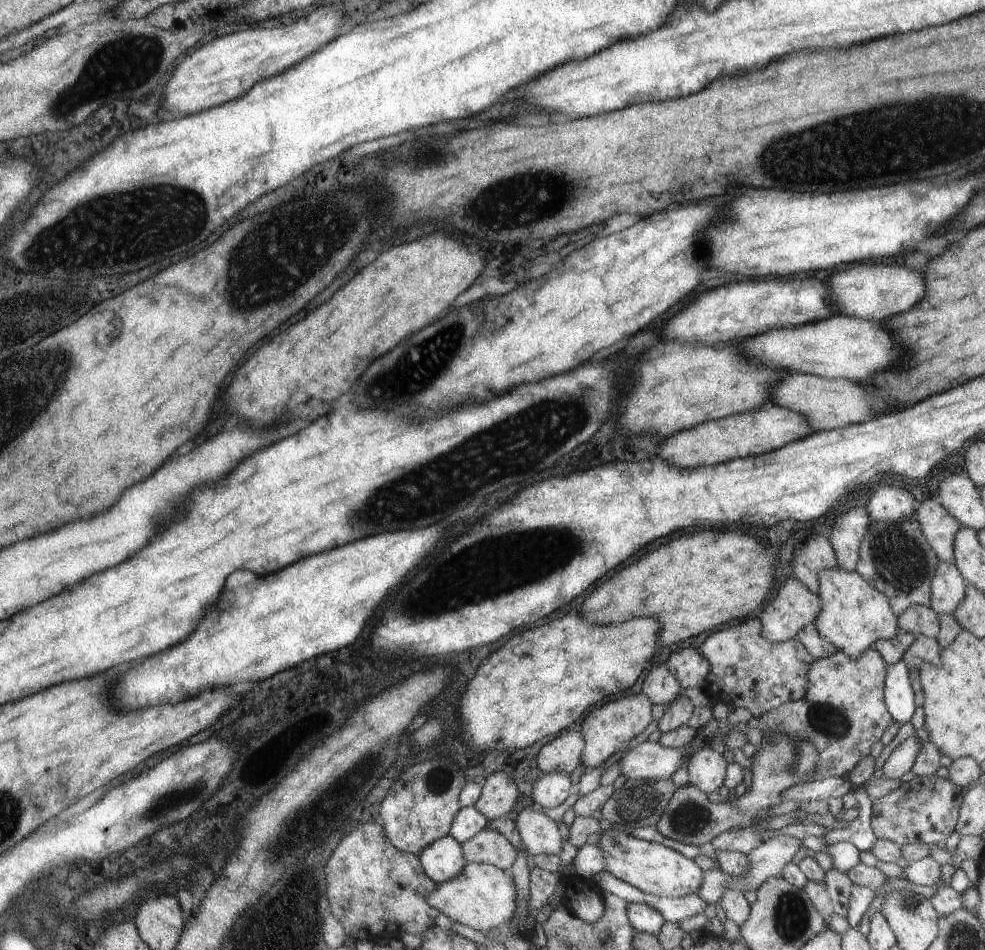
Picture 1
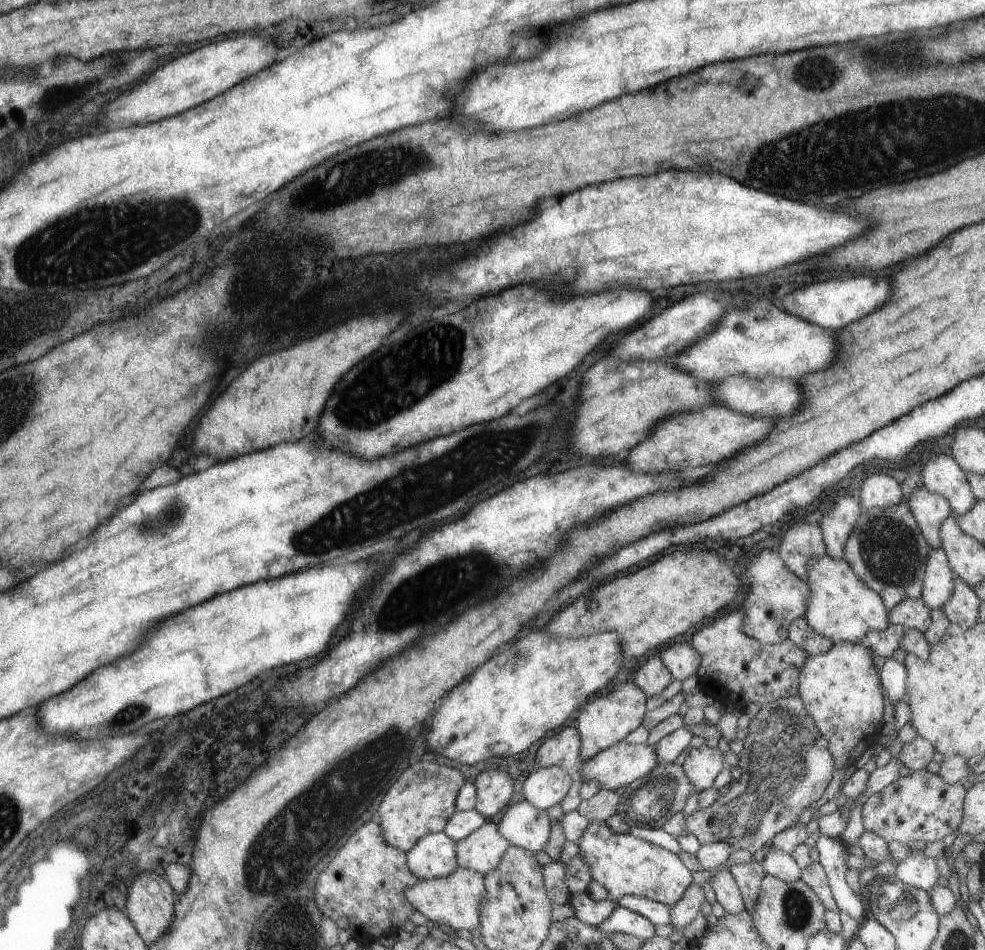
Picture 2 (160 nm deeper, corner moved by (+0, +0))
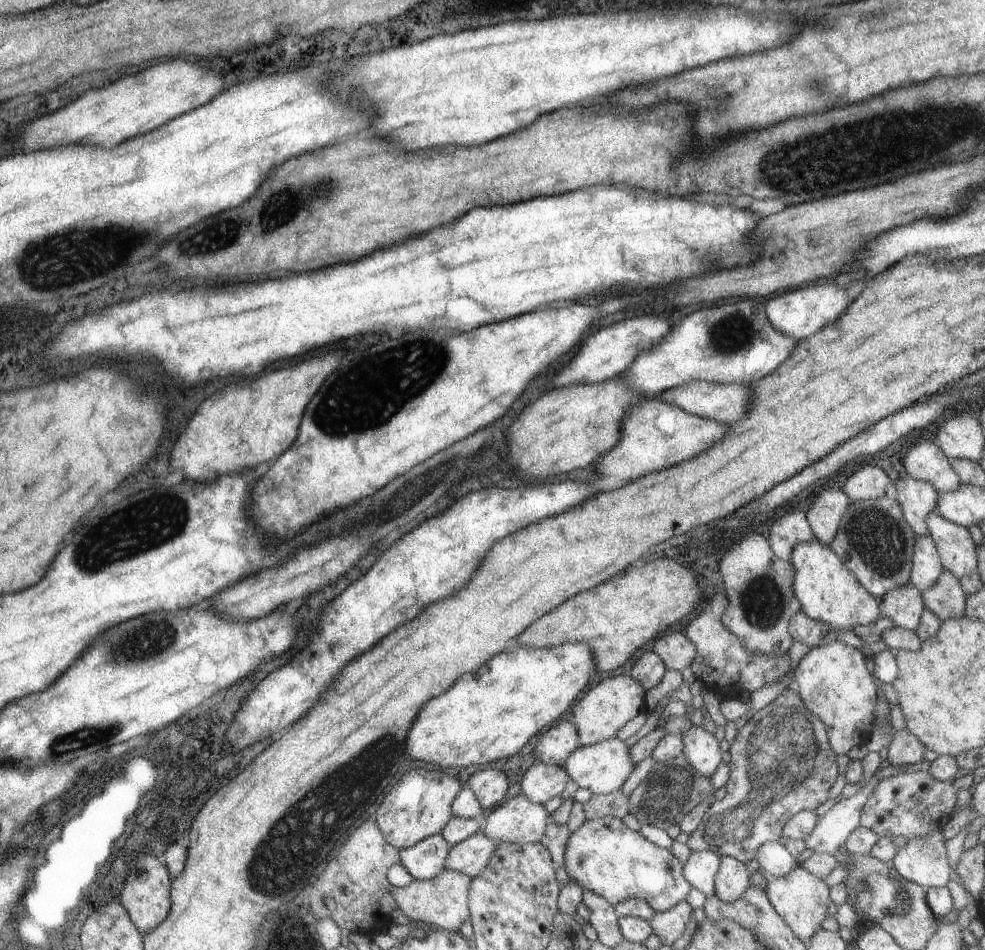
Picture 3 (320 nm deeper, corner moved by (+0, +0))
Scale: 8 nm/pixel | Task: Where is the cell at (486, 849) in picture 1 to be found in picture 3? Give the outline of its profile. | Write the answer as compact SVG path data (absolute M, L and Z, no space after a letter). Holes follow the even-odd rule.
M475 832L450 848L444 870L461 872L473 879L483 872L497 847L485 834Z

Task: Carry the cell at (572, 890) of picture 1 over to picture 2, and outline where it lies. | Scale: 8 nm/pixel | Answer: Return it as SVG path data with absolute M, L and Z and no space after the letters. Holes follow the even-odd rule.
M588 821L575 843L579 849L578 857L587 865L591 878L603 885L607 891L607 896L600 901L594 901L586 891L568 898L568 904L573 907L573 916L592 927L611 914L623 895L645 897L672 907L693 882L691 871L685 868L675 853L631 836L629 832L615 833L604 822Z

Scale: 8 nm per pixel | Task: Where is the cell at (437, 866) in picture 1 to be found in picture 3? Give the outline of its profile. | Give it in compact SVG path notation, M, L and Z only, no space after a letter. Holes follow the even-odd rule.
M438 833L419 840L419 843L411 847L399 849L400 864L412 879L430 880L445 868L450 848Z

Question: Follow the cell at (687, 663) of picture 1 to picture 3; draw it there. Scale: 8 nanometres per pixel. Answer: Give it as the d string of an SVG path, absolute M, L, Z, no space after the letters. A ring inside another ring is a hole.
M667 632L653 642L652 652L657 653L661 658L666 670L681 672L685 667L690 666L695 653L694 645L681 632Z

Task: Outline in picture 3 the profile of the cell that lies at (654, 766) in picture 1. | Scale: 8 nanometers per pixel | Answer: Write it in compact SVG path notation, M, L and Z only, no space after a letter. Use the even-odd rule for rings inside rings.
M612 737L593 745L575 748L561 766L567 772L568 778L579 788L585 788L592 794L607 795L620 789L635 765L631 762L629 747Z

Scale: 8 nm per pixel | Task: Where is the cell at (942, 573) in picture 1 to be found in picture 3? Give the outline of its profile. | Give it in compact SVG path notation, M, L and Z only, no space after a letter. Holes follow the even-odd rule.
M919 536L914 544L909 584L920 592L929 590L944 571L938 550L929 536Z

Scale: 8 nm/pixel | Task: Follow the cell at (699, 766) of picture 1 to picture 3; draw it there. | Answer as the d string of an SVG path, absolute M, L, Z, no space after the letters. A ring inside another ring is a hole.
M693 725L682 735L681 755L699 776L710 778L721 762L721 750L717 740L702 727Z

